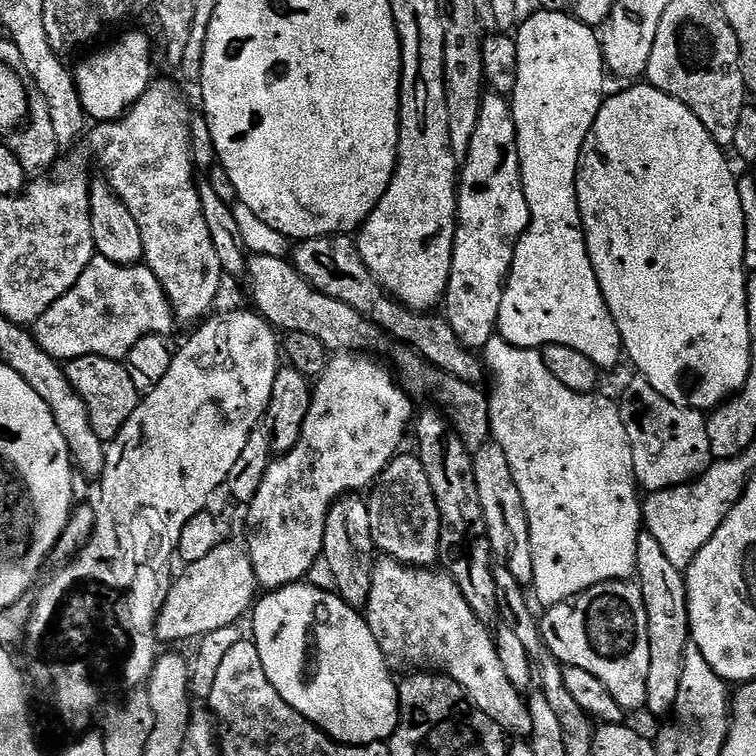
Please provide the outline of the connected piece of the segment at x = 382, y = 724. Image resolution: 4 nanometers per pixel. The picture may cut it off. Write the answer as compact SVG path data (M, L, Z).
M301 582L291 584L285 588L274 588L265 591L255 601L254 607L251 609L251 620L252 632L250 632L250 636L258 646L258 654L262 658L262 670L266 670L266 678L270 678L270 686L274 686L274 690L278 690L278 694L282 694L282 698L286 698L286 702L290 706L294 706L294 710L298 710L298 714L302 714L311 724L315 724L325 736L330 736L341 744L355 746L357 744L378 744L391 741L394 730L400 721L398 684L395 679L392 681L392 676L394 677L393 669L389 668L382 650L378 650L378 642L374 642L374 634L370 634L367 619L357 609L350 607L345 600L336 595L335 591L316 589L314 585Z

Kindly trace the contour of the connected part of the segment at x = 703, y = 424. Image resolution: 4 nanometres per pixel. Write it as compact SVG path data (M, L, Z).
M636 374L633 377L625 386L624 397L619 397L618 403L634 454L637 485L645 493L650 493L692 483L713 463L708 416L697 408L674 406L662 398L662 394L658 394L658 390L654 390L644 376Z

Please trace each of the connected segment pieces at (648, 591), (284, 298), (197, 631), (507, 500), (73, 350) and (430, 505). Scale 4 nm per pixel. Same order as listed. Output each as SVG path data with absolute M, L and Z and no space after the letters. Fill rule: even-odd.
M646 530L638 538L636 576L646 602L646 618L650 634L650 675L646 677L644 708L656 716L673 711L678 702L678 685L682 682L684 655L690 646L690 614L688 613L688 586L686 576L666 559L662 546Z
M252 256L247 261L246 281L248 292L252 295L255 311L259 312L273 328L281 333L301 332L311 334L328 347L329 353L359 353L361 350L372 350L382 333L358 310L346 306L346 302L338 302L334 298L326 298L318 290L314 290L298 274L298 270L285 257Z
M221 542L217 548L210 550L210 554L206 554L206 558L201 558L199 562L187 565L183 570L185 572L181 576L177 575L173 579L171 588L167 589L168 597L164 603L164 608L156 619L157 641L164 643L165 640L168 646L172 646L175 645L172 644L175 640L188 640L191 636L199 638L214 630L239 625L241 623L239 620L243 616L245 619L249 615L258 596L258 585L252 563L243 547L235 548L228 542Z
M489 442L473 455L472 465L493 557L506 566L520 584L531 585L534 564L533 551L530 547L529 518L525 503L522 502L522 494L519 493L517 483L514 482L506 454L496 443Z
M97 254L90 266L82 270L82 278L46 314L38 317L30 331L38 346L61 362L83 356L123 361L134 342L147 336L167 337L177 324L164 287L151 267L115 264Z
M398 454L384 467L384 472L367 497L370 510L370 534L377 553L410 564L414 568L426 568L440 560L440 515L438 502L434 502L434 490L419 455Z

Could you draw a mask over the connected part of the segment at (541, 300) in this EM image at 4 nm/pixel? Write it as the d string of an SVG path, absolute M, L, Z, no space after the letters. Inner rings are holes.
M536 10L536 13L528 21L526 20L514 32L514 39L518 46L518 82L512 91L510 103L514 126L516 127L516 145L518 146L518 158L520 159L522 186L526 194L526 202L530 206L530 222L528 223L528 231L524 233L514 250L514 262L512 263L512 269L508 272L508 282L504 285L502 310L498 314L496 326L498 334L503 340L519 348L540 350L543 349L545 344L570 346L570 350L578 350L582 354L586 354L586 358L590 358L590 362L594 362L597 368L607 370L607 368L614 367L619 360L622 360L624 343L618 334L618 326L606 306L606 298L602 298L602 290L598 286L598 278L594 274L594 266L590 262L590 254L584 241L584 223L580 220L580 207L576 197L576 171L580 165L580 151L586 142L586 134L590 134L590 126L594 126L594 118L598 114L600 105L606 99L606 91L604 92L604 76L606 77L604 51L600 49L600 36L597 29L593 25L583 24L581 20L576 19L568 12Z

